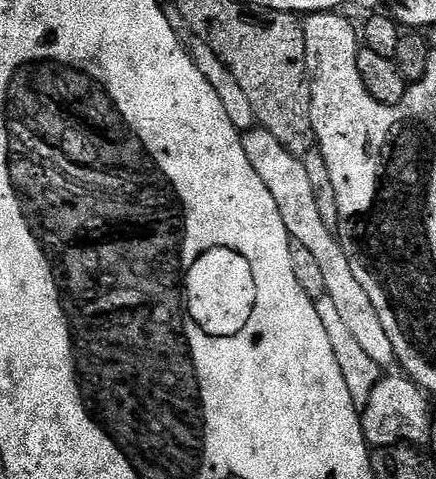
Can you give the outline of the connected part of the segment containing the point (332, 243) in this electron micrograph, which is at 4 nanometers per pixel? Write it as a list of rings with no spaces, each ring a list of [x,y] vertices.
[[[261,127],[248,129],[242,134],[243,146],[245,147],[245,159],[249,159],[249,164],[253,166],[253,171],[261,175],[261,183],[269,187],[269,195],[277,203],[277,211],[281,211],[281,220],[285,222],[287,234],[292,241],[301,243],[301,247],[306,247],[313,254],[314,261],[321,267],[321,276],[325,279],[325,295],[333,299],[333,304],[337,306],[337,311],[341,319],[345,322],[345,327],[349,327],[349,332],[353,339],[357,339],[357,344],[381,367],[396,364],[393,342],[389,340],[389,335],[381,323],[381,318],[377,315],[377,307],[373,307],[365,287],[361,287],[361,282],[353,276],[353,271],[349,268],[349,259],[345,259],[345,251],[341,247],[338,236],[327,226],[328,218],[317,207],[317,195],[313,195],[313,183],[309,183],[309,174],[305,172],[302,157],[294,157],[269,131]]]

